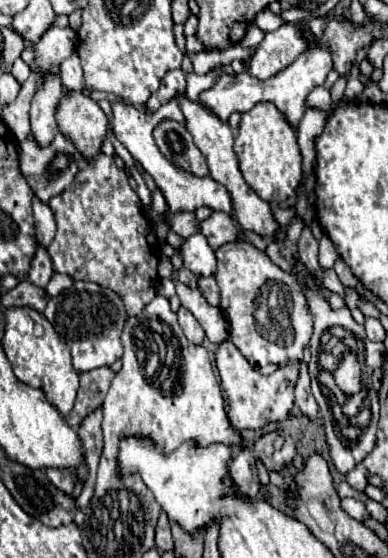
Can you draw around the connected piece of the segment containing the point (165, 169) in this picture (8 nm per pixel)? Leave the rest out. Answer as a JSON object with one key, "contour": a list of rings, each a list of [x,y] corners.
{"contour":[[[172,100],[166,105],[162,105],[156,113],[146,113],[130,103],[116,103],[112,101],[112,113],[114,113],[114,121],[112,121],[112,131],[118,137],[118,141],[132,153],[132,157],[144,167],[146,173],[152,175],[152,179],[156,181],[158,189],[164,193],[170,211],[194,211],[198,207],[210,207],[212,211],[222,211],[228,215],[234,215],[234,207],[232,207],[232,199],[226,191],[224,185],[216,183],[212,177],[190,177],[190,173],[182,173],[178,171],[174,165],[170,165],[170,161],[166,161],[166,157],[162,157],[162,153],[158,151],[152,131],[156,129],[158,123],[162,121],[175,120],[184,123],[183,113],[176,100]]]}

